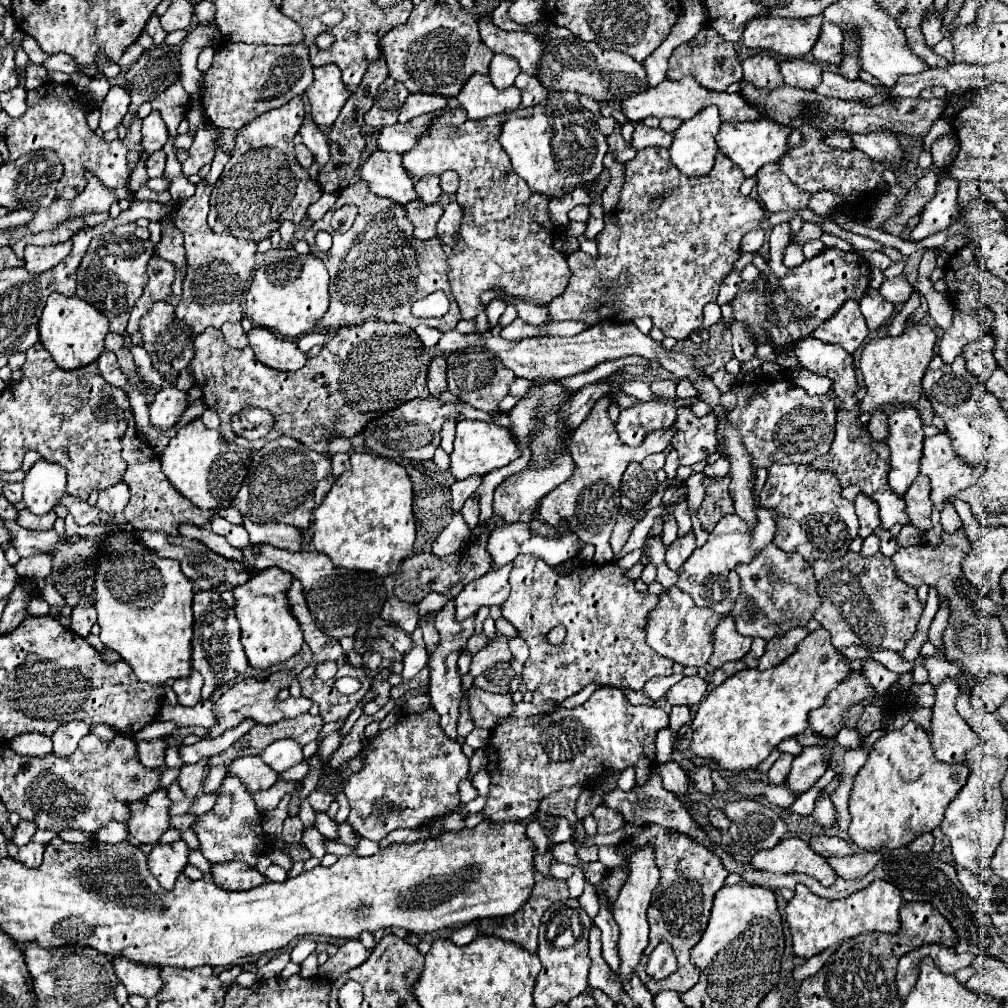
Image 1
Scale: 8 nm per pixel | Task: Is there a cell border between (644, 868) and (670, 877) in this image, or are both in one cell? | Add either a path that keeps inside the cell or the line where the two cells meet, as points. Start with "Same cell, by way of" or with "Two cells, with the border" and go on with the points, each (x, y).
Two cells, with the border (625, 858), (634, 849), (641, 849), (646, 845), (652, 846), (655, 853), (655, 864), (660, 870), (660, 876)

